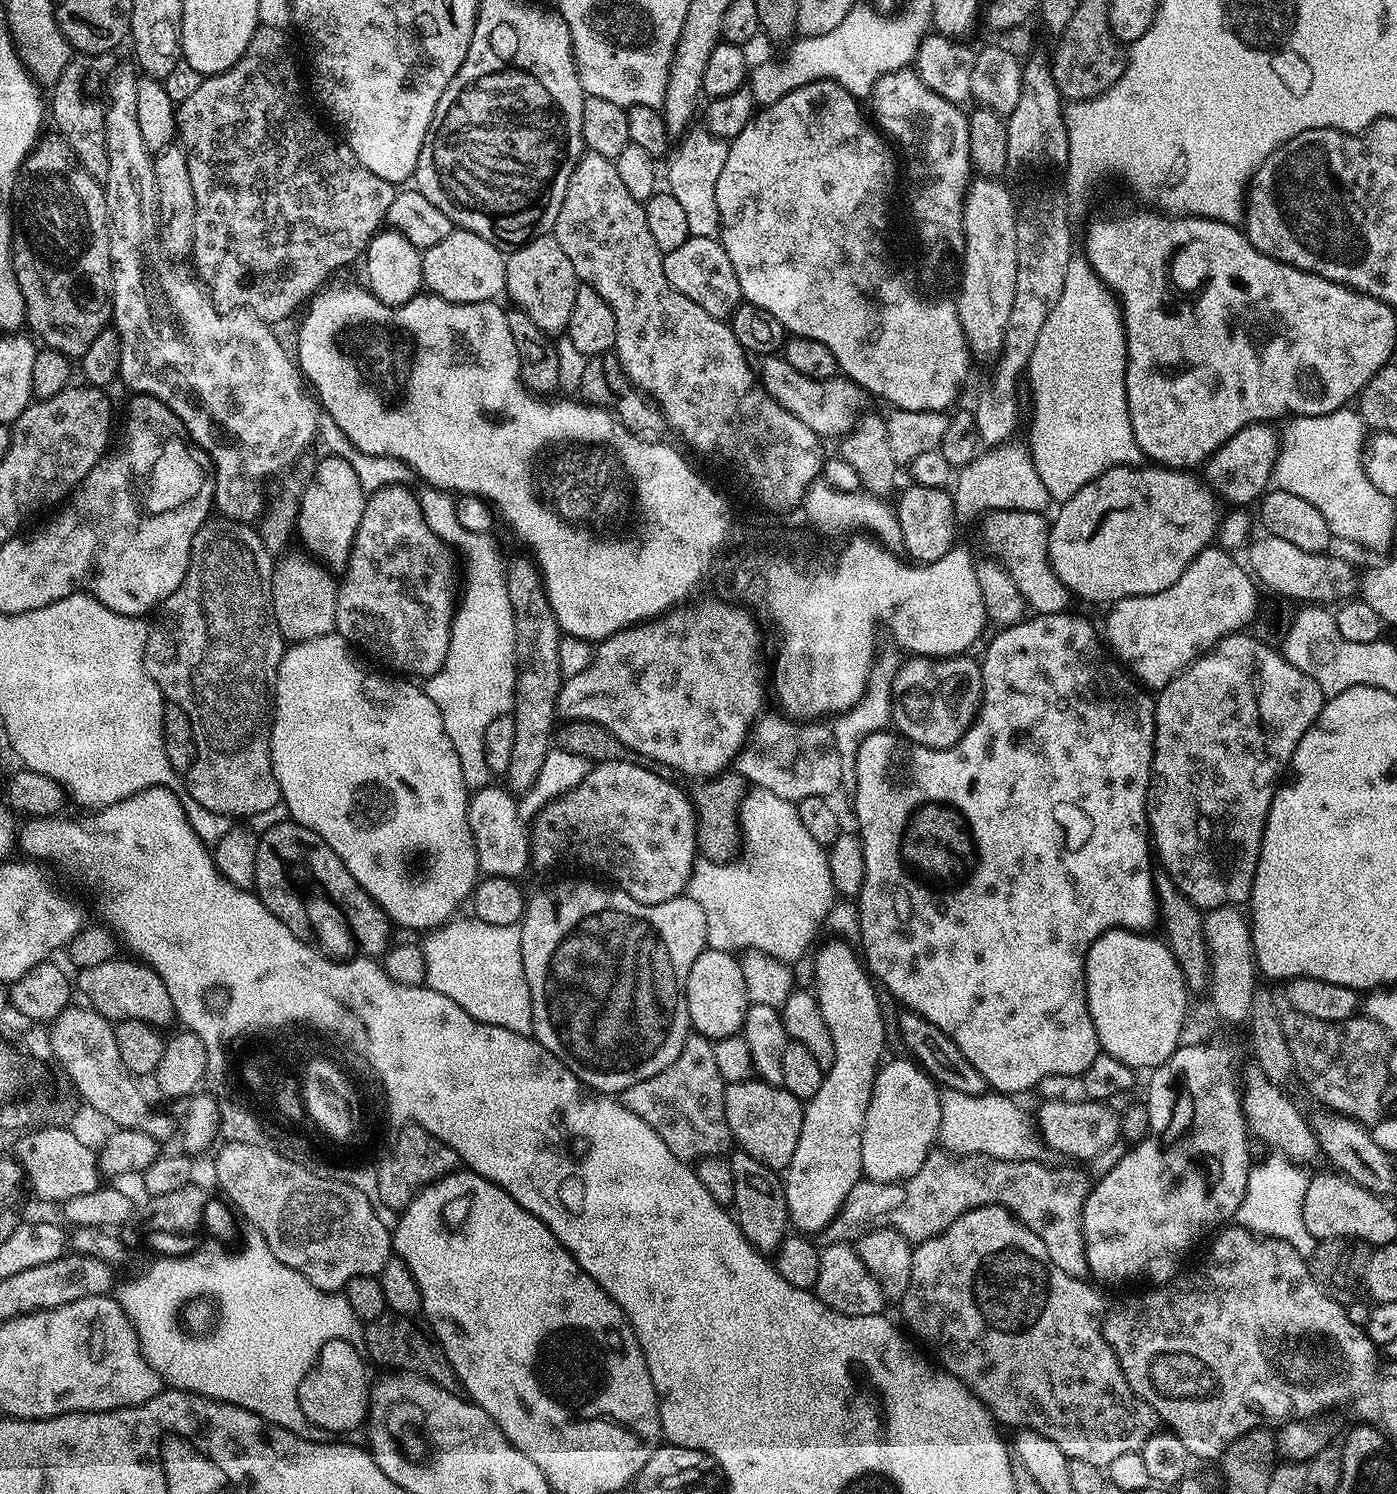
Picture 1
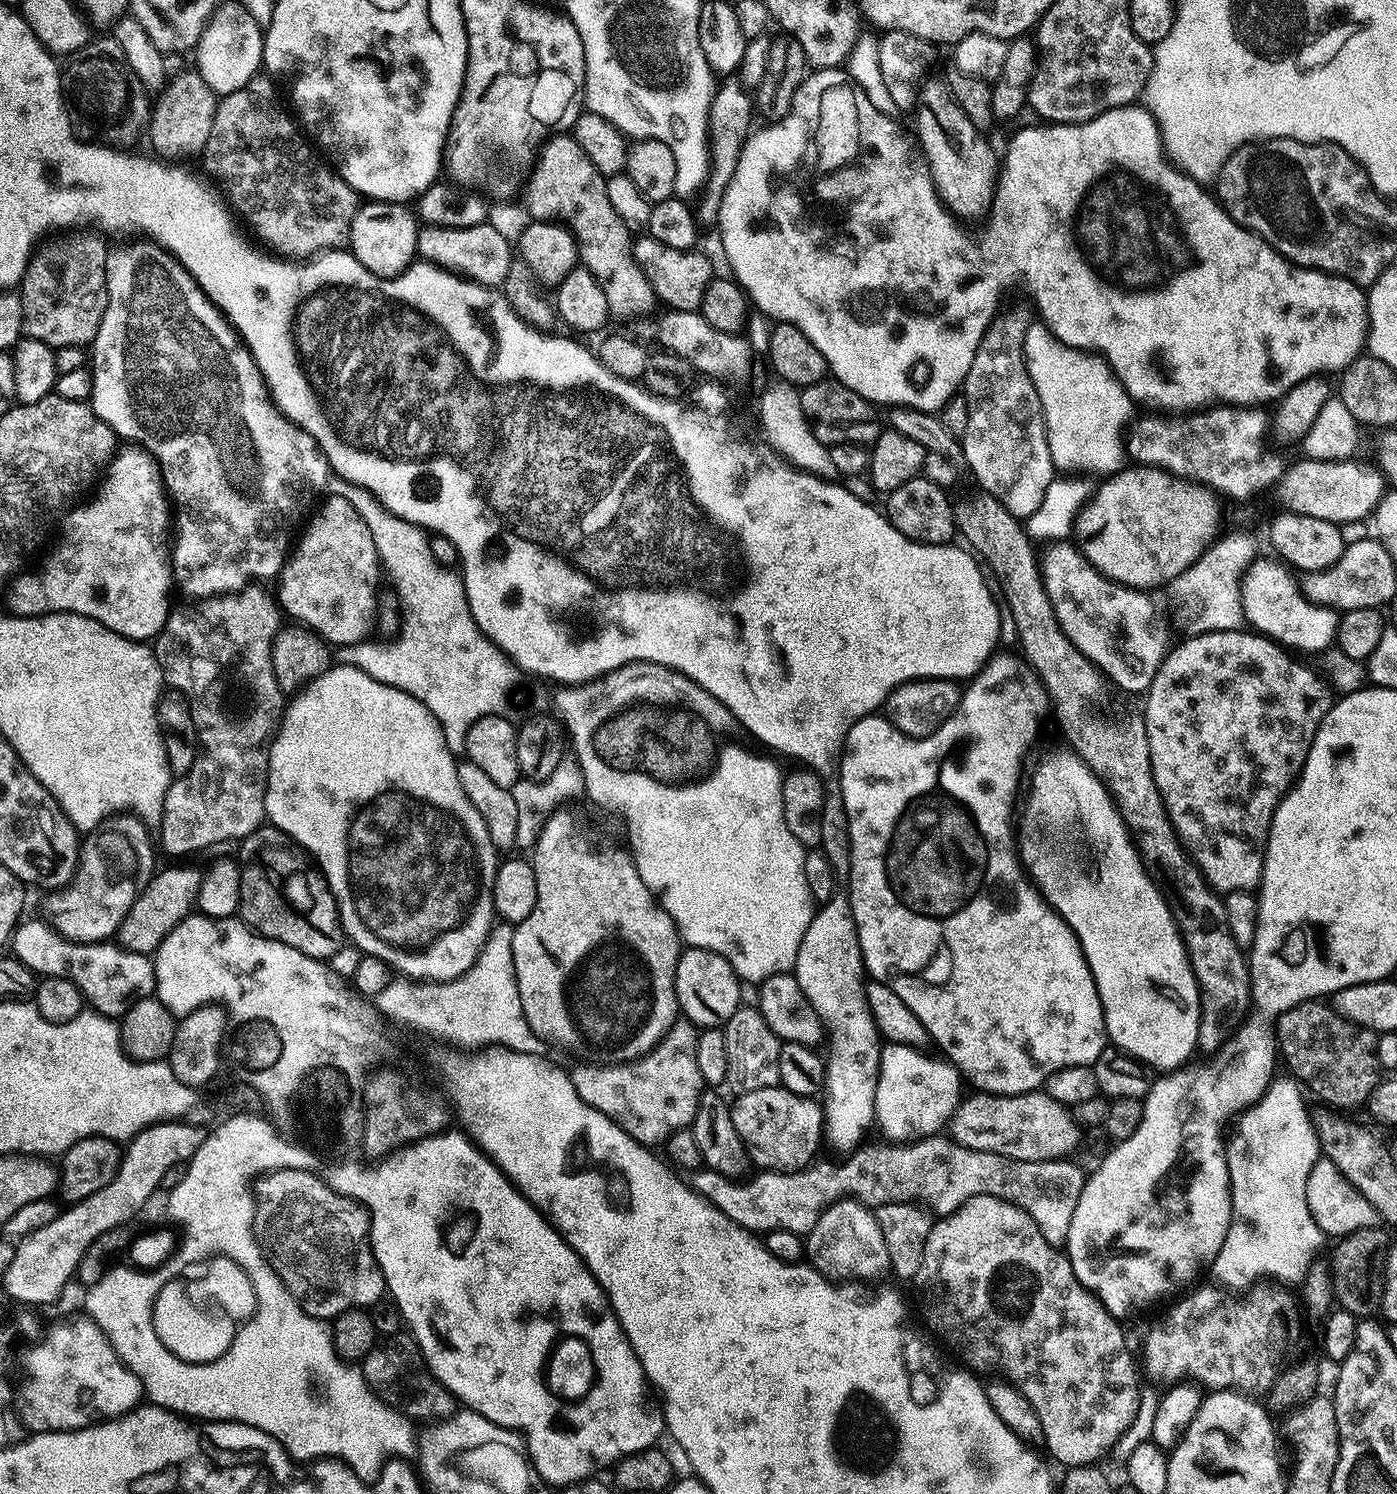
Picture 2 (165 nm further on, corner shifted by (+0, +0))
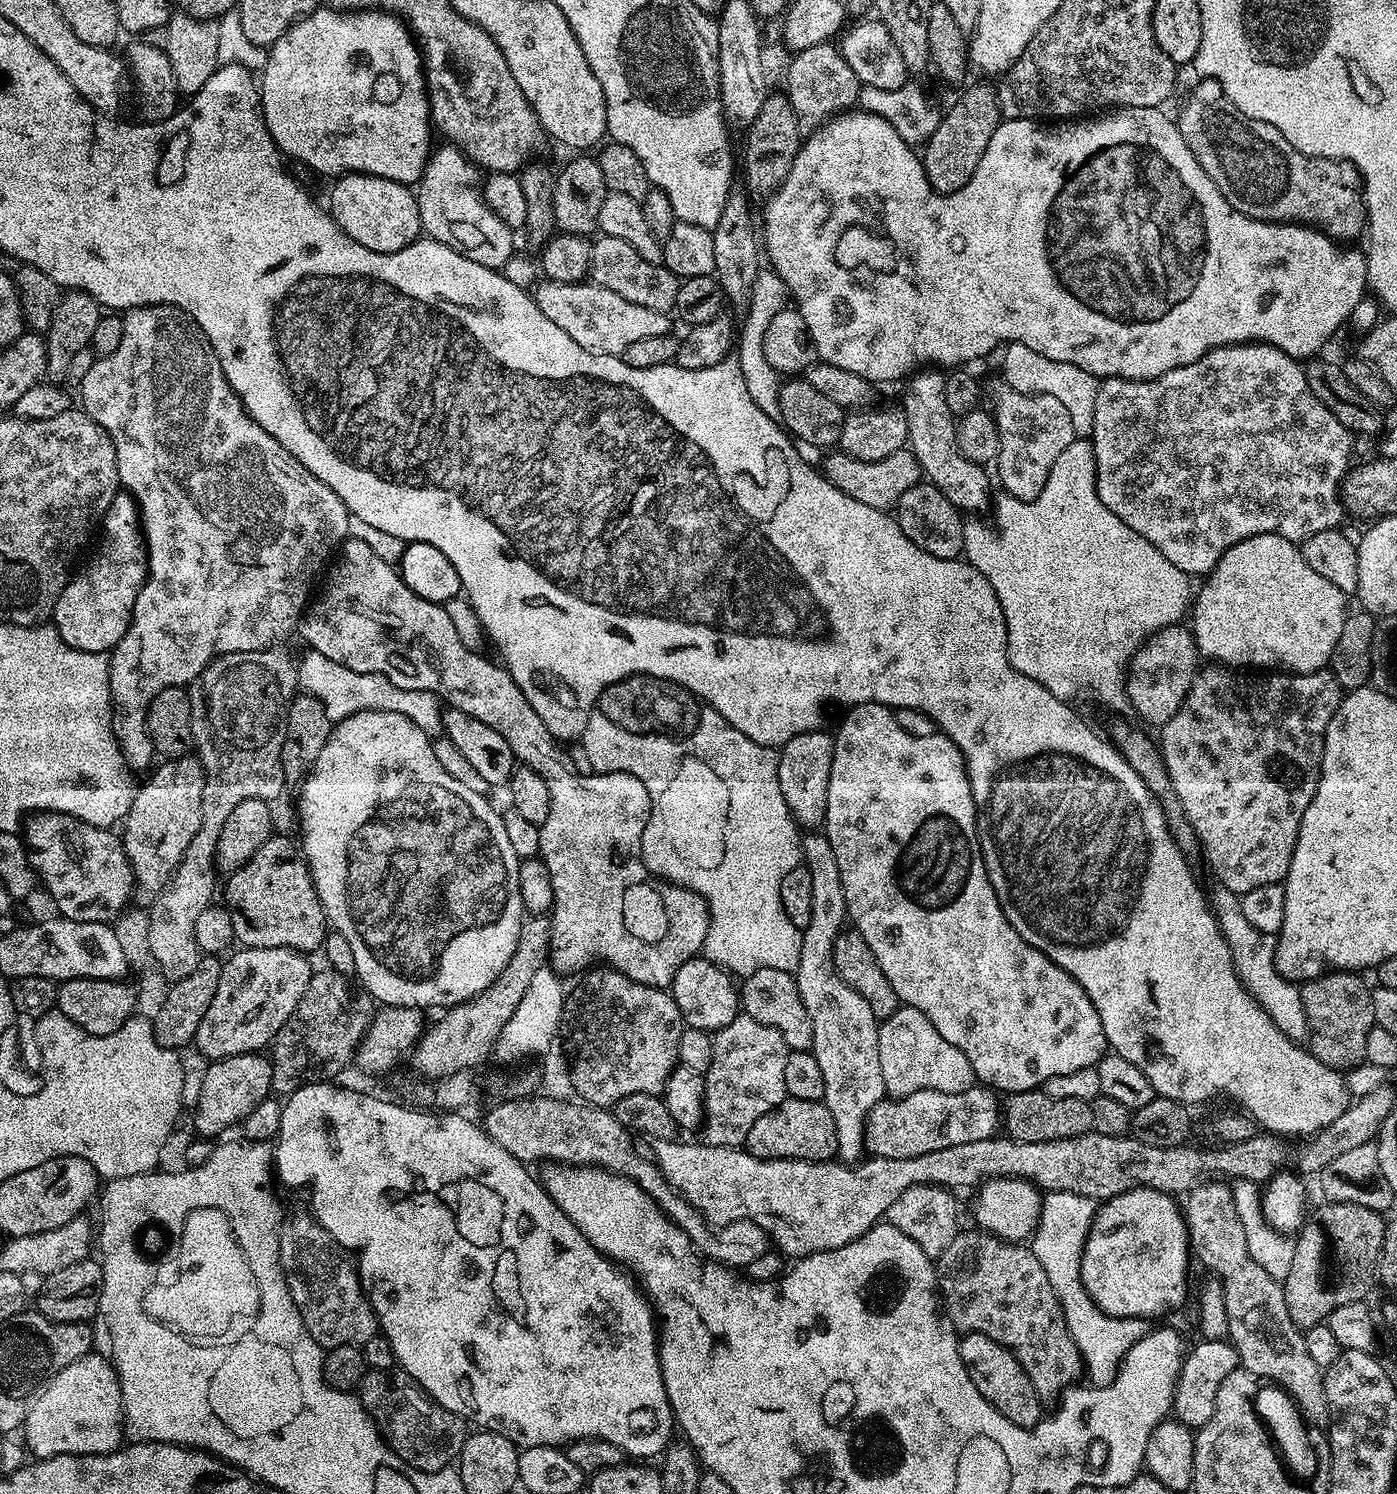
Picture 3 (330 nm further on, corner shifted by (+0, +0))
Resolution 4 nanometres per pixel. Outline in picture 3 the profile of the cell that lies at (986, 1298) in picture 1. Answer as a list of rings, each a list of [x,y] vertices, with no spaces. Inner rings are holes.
[[[957,1231],[954,1242],[950,1242],[950,1246],[946,1246],[944,1253],[935,1261],[943,1311],[957,1333],[981,1332],[986,1334],[986,1338],[994,1338],[994,1342],[1014,1353],[1030,1382],[1034,1382],[1034,1390],[1040,1395],[1041,1401],[1059,1401],[1065,1391],[1073,1387],[1075,1380],[1072,1379],[1084,1372],[1080,1351],[1068,1334],[1060,1297],[1054,1294],[1046,1278],[1046,1270],[1042,1270],[1042,1262],[1038,1262],[1031,1247],[1023,1243],[1008,1243],[985,1231],[973,1231]]]

